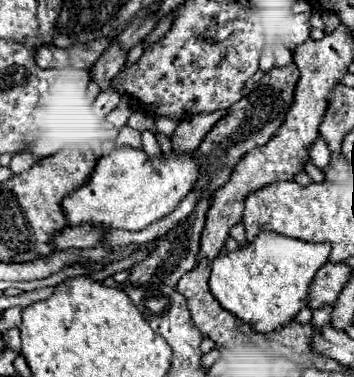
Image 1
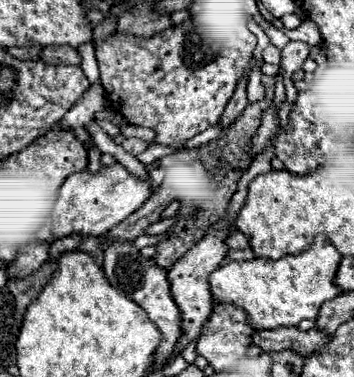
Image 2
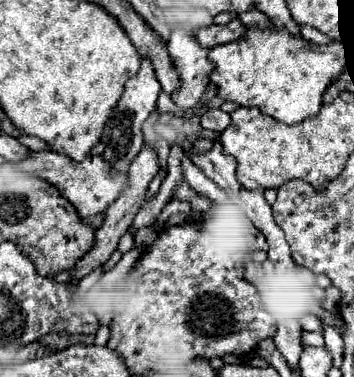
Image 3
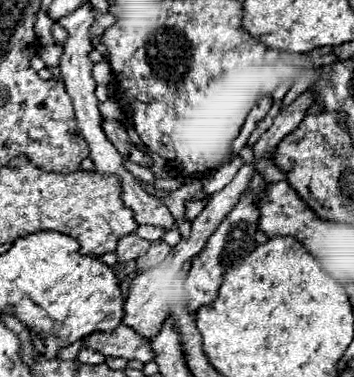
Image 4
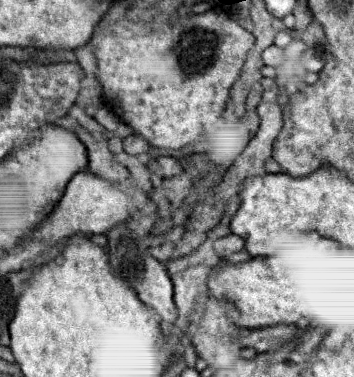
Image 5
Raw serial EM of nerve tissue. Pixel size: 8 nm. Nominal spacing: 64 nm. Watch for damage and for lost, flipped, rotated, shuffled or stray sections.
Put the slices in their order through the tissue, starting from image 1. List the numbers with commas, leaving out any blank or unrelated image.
1, 2, 5, 3, 4

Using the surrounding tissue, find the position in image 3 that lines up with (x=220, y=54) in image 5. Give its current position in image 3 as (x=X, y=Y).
(x=240, y=312)

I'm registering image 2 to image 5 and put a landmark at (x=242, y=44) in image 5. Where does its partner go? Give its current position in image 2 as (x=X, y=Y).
(x=244, y=42)

